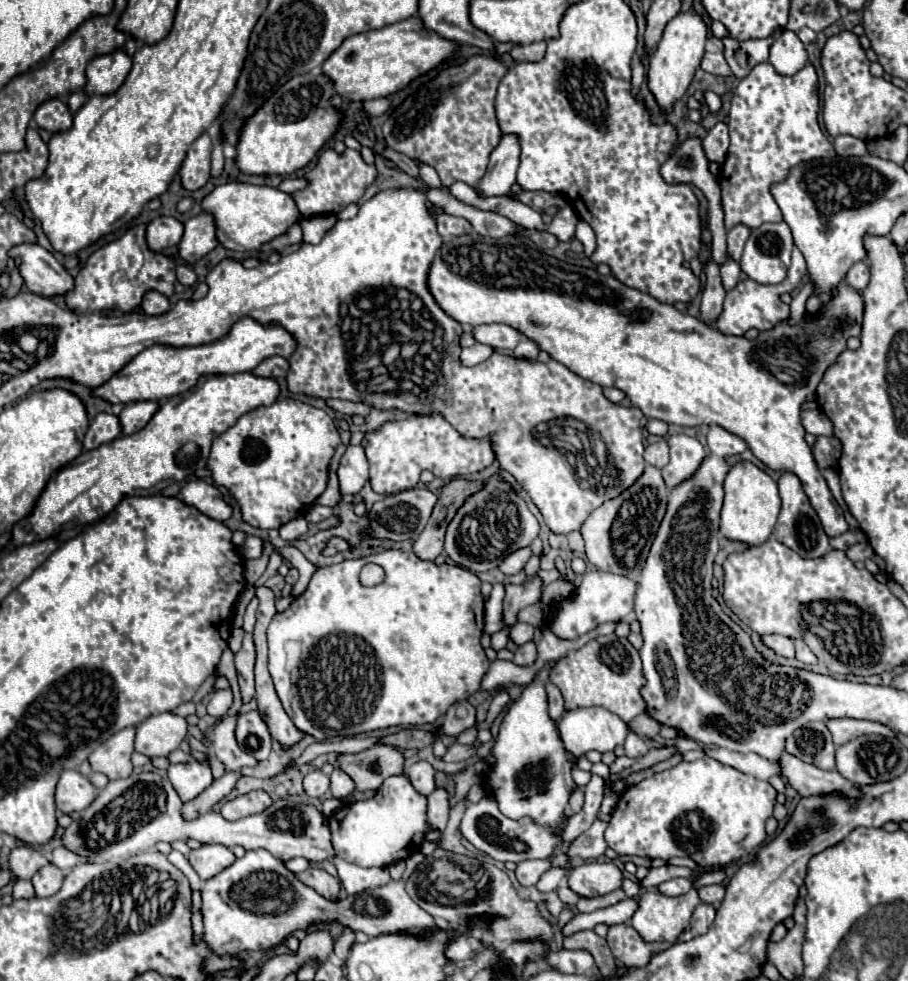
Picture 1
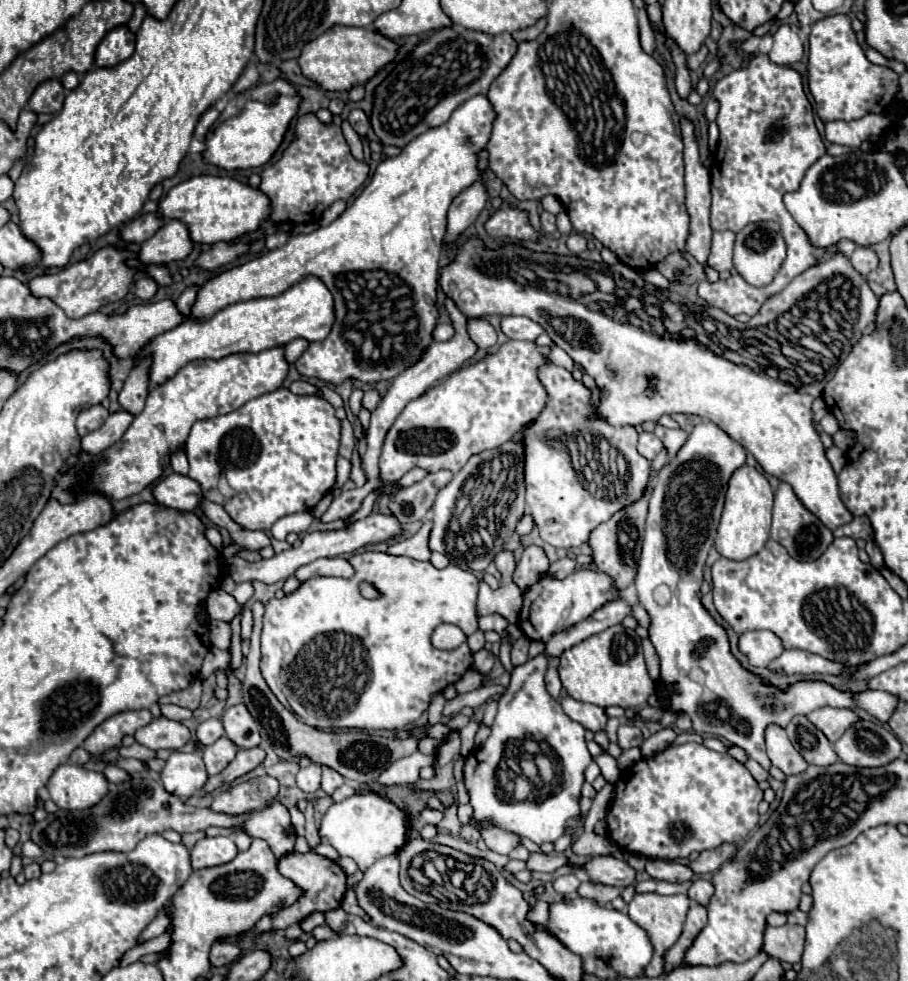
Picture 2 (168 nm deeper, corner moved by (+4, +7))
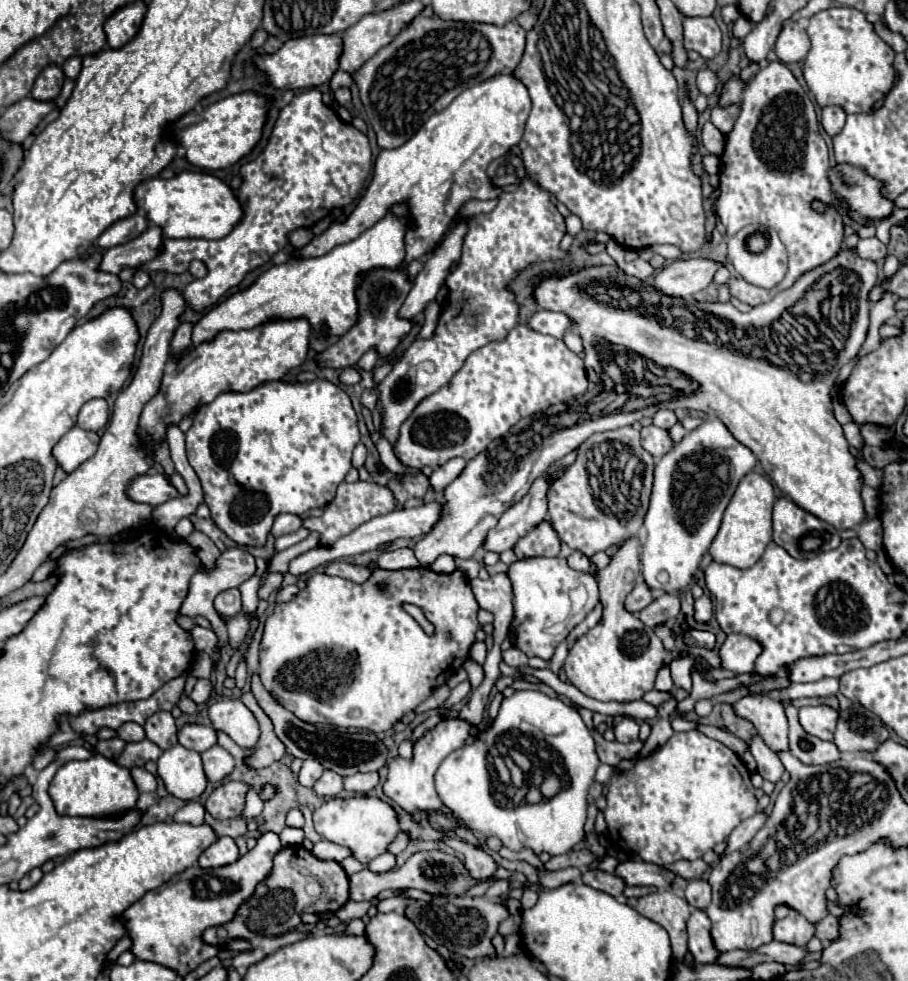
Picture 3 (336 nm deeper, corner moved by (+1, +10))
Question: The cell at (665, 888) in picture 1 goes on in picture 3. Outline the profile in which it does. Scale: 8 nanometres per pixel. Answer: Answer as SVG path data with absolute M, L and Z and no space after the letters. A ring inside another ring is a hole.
M698 858L698 860L678 860L670 866L666 866L668 870L672 870L676 876L682 876L682 878L688 878L688 880L694 880L694 878L702 878L704 872L708 870L708 864Z

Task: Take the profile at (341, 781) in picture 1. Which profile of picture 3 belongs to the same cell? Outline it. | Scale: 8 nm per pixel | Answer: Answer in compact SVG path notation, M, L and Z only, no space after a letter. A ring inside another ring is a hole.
M324 770L322 778L314 782L312 790L320 796L320 798L334 798L338 796L344 788L342 788L342 776L338 776L332 770Z

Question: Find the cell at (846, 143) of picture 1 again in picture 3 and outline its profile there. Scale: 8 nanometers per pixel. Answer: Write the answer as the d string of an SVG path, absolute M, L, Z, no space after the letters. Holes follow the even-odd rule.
M824 106L822 108L822 126L828 136L836 136L846 122L846 112L840 106Z

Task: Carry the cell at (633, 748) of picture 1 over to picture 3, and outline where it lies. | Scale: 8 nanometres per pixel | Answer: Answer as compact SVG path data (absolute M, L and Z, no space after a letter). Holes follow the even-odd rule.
M624 718L614 726L614 736L618 742L630 742L638 738L638 722L632 718Z

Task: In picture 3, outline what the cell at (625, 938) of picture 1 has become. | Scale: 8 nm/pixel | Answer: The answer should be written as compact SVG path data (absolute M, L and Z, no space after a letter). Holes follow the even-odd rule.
M694 910L687 921L688 950L698 964L712 964L720 958L716 946L712 946L710 918L702 910Z

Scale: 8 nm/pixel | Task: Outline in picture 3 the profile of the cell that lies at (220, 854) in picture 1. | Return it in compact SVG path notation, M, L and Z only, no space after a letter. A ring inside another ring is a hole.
M222 836L200 854L198 864L202 868L220 868L220 866L228 866L236 860L238 860L238 848L236 848L234 840L228 836Z

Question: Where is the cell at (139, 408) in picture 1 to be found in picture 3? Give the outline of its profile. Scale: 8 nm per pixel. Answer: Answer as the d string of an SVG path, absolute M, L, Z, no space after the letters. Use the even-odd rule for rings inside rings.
M74 426L70 432L66 432L60 442L52 448L52 456L58 462L58 466L70 474L72 470L76 470L82 462L86 462L88 458L94 456L96 448L98 448L100 436L88 430L80 430L78 426Z

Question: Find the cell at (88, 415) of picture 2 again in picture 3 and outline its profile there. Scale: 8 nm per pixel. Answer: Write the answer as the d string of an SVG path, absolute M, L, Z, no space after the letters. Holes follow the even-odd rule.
M94 398L86 402L78 412L78 426L90 432L100 432L110 418L110 406L102 398Z

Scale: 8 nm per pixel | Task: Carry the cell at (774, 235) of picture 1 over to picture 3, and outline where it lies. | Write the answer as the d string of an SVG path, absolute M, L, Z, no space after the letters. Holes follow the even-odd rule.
M752 224L742 228L738 234L728 238L728 258L734 266L734 270L748 282L760 288L774 288L778 282L782 282L786 270L788 270L788 258L786 258L786 246L780 242L776 230ZM752 234L764 234L768 246L764 252L750 252L746 242Z

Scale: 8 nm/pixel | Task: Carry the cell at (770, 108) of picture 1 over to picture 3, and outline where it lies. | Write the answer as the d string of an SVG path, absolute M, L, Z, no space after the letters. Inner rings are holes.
M770 62L750 84L742 84L738 78L726 82L720 104L730 102L740 102L742 112L720 156L720 222L726 226L728 236L748 224L776 226L790 260L786 278L772 290L756 288L742 278L728 280L734 298L756 306L770 302L780 290L790 288L804 272L832 260L842 250L844 224L834 204L836 194L828 180L828 148L818 130L814 104L786 64ZM814 198L828 198L822 212L812 208Z

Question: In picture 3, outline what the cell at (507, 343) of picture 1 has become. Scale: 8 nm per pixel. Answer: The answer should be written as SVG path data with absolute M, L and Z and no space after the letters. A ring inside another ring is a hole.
M538 310L528 320L528 326L542 334L550 334L554 338L562 338L566 332L574 330L574 322L572 318L568 318L568 314L552 312L552 310Z

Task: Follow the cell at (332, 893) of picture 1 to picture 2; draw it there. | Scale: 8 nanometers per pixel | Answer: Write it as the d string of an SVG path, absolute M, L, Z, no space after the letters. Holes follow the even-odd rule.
M309 851L309 853L305 853L305 855L289 853L289 855L281 857L281 859L279 859L279 871L281 871L285 877L289 877L295 885L299 885L299 887L305 891L305 895L303 895L297 903L293 903L291 907L281 909L281 911L277 911L275 915L265 915L265 917L257 923L257 927L255 927L253 931L245 933L245 935L257 935L257 933L265 933L265 931L269 931L269 929L287 929L289 925L295 925L295 923L303 921L307 915L311 915L311 913L315 913L315 911L323 911L323 913L325 913L325 911L337 909L339 903L341 903L341 899L343 899L343 893L345 893L345 889L347 889L347 885L345 885L347 877L345 877L343 869L337 865L337 861L331 861L331 859L327 859L327 857L323 857L323 855L317 855L317 853L313 853L313 851Z

